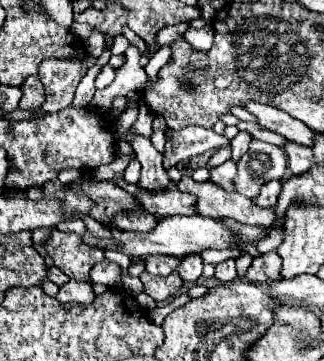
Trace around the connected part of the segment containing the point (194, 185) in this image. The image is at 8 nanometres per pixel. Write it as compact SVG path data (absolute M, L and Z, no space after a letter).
M183 176L177 188L197 196L197 214L203 218L233 218L239 224L275 226L275 214L271 208L257 208L253 200L239 192L225 192L213 182L195 182L191 176Z

